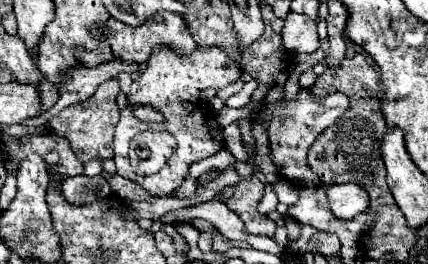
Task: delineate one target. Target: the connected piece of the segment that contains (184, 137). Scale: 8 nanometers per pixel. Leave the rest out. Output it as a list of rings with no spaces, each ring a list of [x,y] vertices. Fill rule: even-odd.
[[[156,46],[154,52],[152,52],[152,58],[146,64],[144,74],[136,82],[132,82],[132,90],[128,94],[130,108],[122,110],[120,122],[116,124],[116,136],[114,136],[114,146],[116,146],[116,154],[114,154],[116,174],[120,174],[120,176],[124,176],[128,180],[138,182],[152,196],[172,194],[182,184],[182,180],[186,178],[188,168],[192,163],[204,160],[204,158],[216,154],[220,148],[224,148],[222,128],[218,126],[212,108],[200,102],[200,92],[204,88],[208,88],[208,86],[212,86],[212,88],[226,88],[228,84],[240,80],[240,76],[242,76],[240,66],[230,58],[230,54],[226,50],[220,50],[218,46],[208,48],[208,50],[196,48],[188,56],[172,54],[172,50],[168,50],[168,46]],[[132,104],[142,104],[142,106],[156,108],[164,116],[164,122],[154,124],[140,122],[132,114]],[[150,125],[152,125],[150,130],[170,133],[177,141],[177,148],[166,161],[166,166],[162,168],[162,172],[158,172],[154,176],[142,178],[142,176],[134,174],[134,170],[130,166],[130,160],[128,160],[130,126]]]

